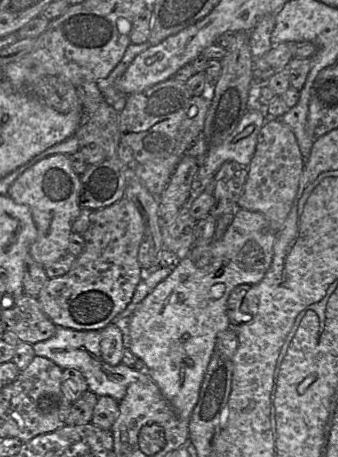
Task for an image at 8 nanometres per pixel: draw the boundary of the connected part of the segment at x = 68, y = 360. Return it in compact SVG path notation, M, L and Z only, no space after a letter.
M57 326L56 333L49 339L33 344L36 356L46 357L61 369L75 368L84 376L88 390L98 397L110 396L121 401L126 395L128 386L137 381L146 381L150 377L146 372L140 372L122 363L111 366L101 357L100 330L74 330Z

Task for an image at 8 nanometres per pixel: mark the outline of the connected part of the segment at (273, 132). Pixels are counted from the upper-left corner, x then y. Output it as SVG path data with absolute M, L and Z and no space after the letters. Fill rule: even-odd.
M267 119L262 126L256 149L248 165L244 191L237 207L261 213L275 232L284 224L300 184L305 161L291 128L281 119Z

